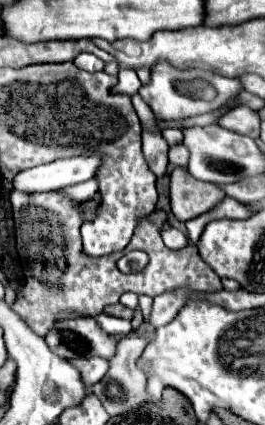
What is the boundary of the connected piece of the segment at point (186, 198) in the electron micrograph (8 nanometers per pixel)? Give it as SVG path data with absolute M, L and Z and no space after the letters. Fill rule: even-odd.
M176 167L170 173L170 205L180 221L198 217L210 211L224 199L224 191L214 183L194 179L186 169Z

